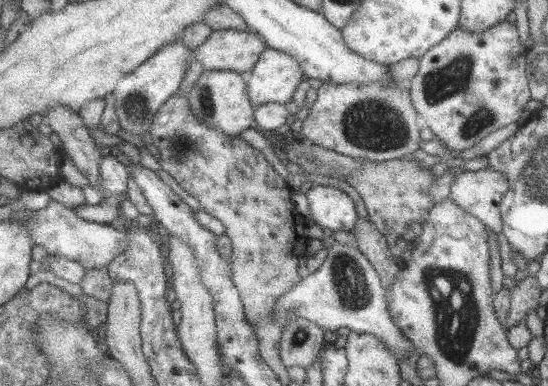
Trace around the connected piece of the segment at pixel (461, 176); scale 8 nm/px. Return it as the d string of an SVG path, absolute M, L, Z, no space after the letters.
M489 168L476 171L459 169L451 183L449 198L483 226L497 233L503 228L497 207L507 190L507 178L498 171Z

